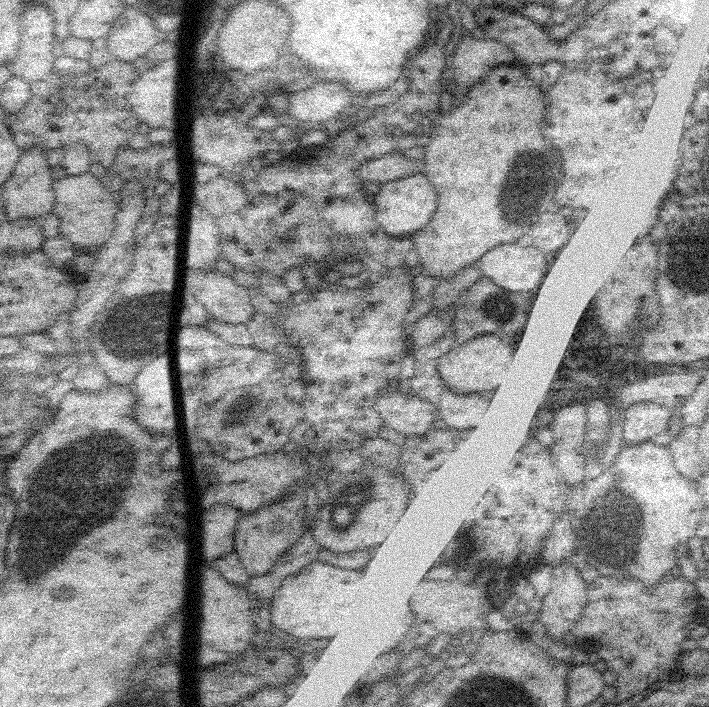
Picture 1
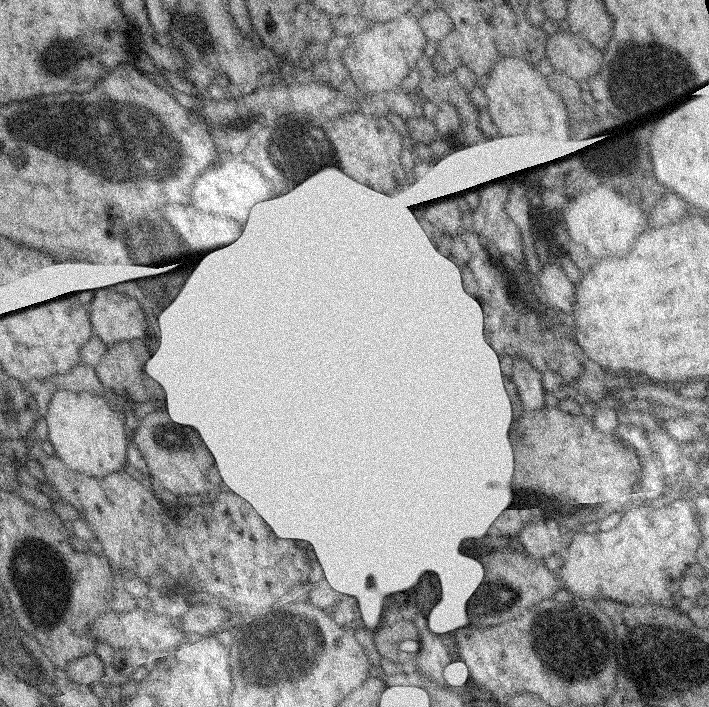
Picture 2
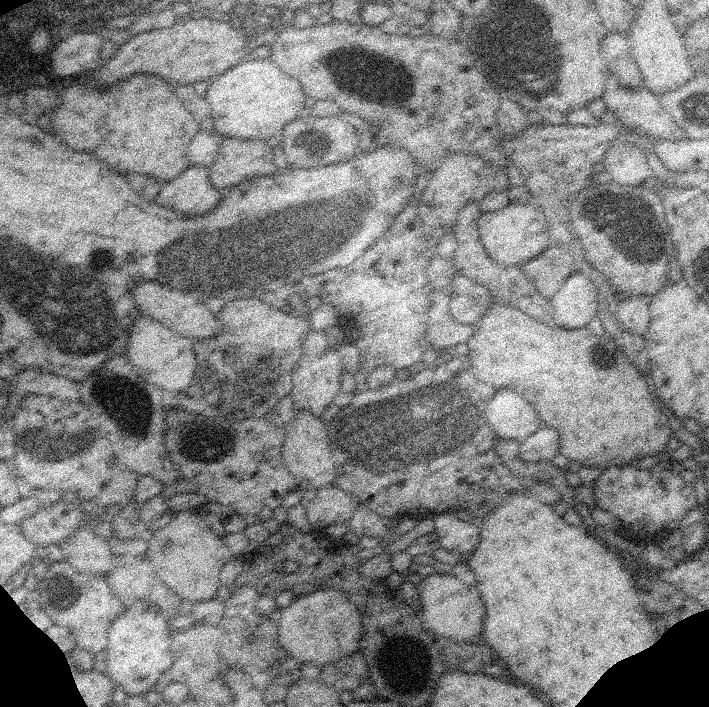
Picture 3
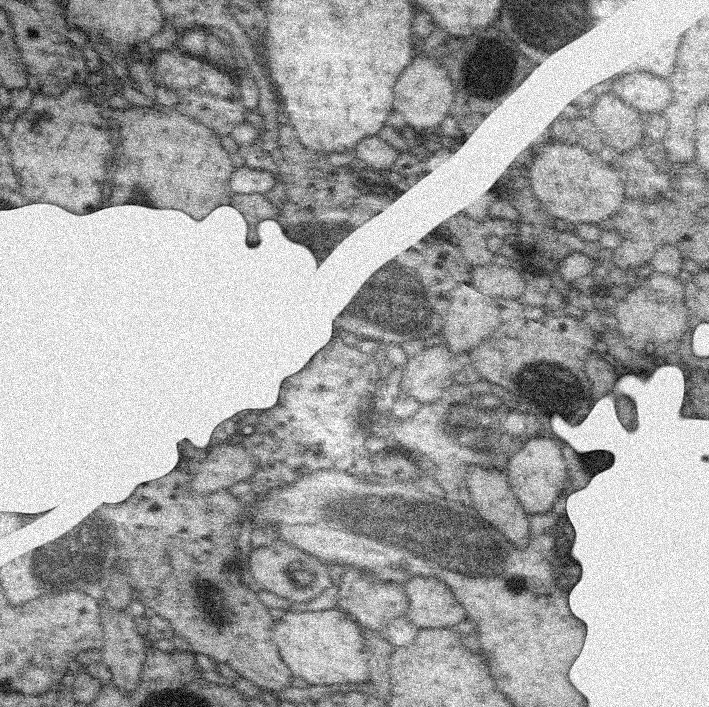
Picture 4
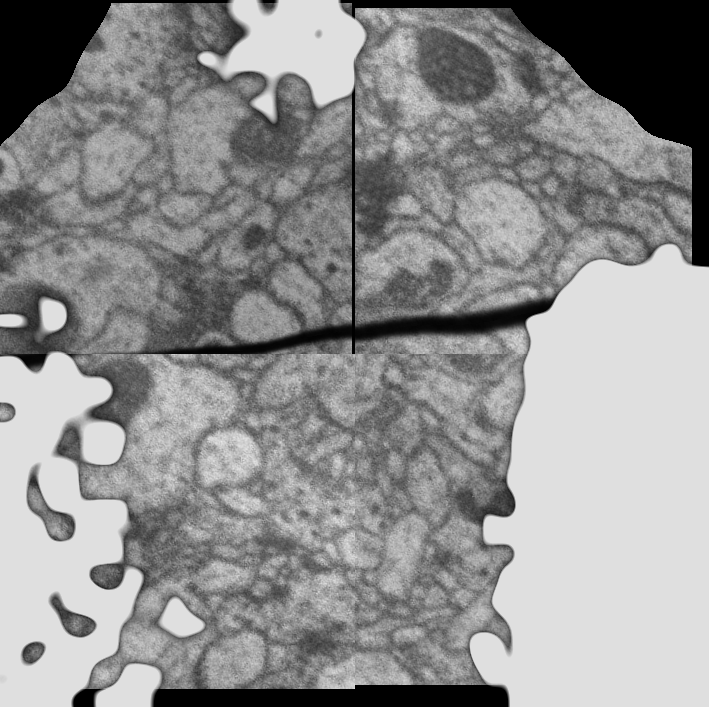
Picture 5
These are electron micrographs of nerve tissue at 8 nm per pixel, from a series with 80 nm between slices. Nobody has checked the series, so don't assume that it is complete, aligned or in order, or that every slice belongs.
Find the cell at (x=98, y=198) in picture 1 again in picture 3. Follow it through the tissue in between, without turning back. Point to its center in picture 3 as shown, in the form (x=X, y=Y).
(x=187, y=556)

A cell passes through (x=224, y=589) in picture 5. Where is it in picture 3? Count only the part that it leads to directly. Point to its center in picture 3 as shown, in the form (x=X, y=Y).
(x=460, y=536)

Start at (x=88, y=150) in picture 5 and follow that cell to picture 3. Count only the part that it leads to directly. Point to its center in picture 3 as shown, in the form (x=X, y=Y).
(x=661, y=55)

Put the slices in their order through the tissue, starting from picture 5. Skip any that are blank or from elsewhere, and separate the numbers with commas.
5, 1, 2, 4, 3

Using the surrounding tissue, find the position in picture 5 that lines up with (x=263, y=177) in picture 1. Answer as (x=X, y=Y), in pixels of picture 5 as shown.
(x=322, y=547)

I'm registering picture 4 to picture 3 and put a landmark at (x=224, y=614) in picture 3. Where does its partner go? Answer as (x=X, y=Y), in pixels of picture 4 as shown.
(x=657, y=256)

